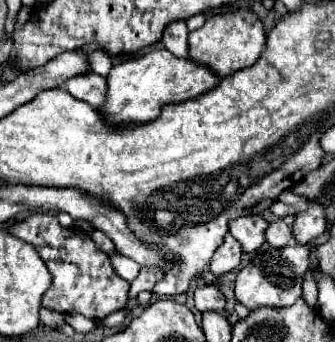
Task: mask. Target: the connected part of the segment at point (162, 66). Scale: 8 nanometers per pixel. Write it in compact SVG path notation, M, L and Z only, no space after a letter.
M165 48L151 50L145 56L121 62L109 70L107 102L105 106L101 106L101 112L109 122L117 126L125 126L131 122L151 122L157 118L165 104L177 104L187 102L191 98L199 98L207 90L215 88L219 80L221 78L213 70L193 62L191 58L177 58Z

